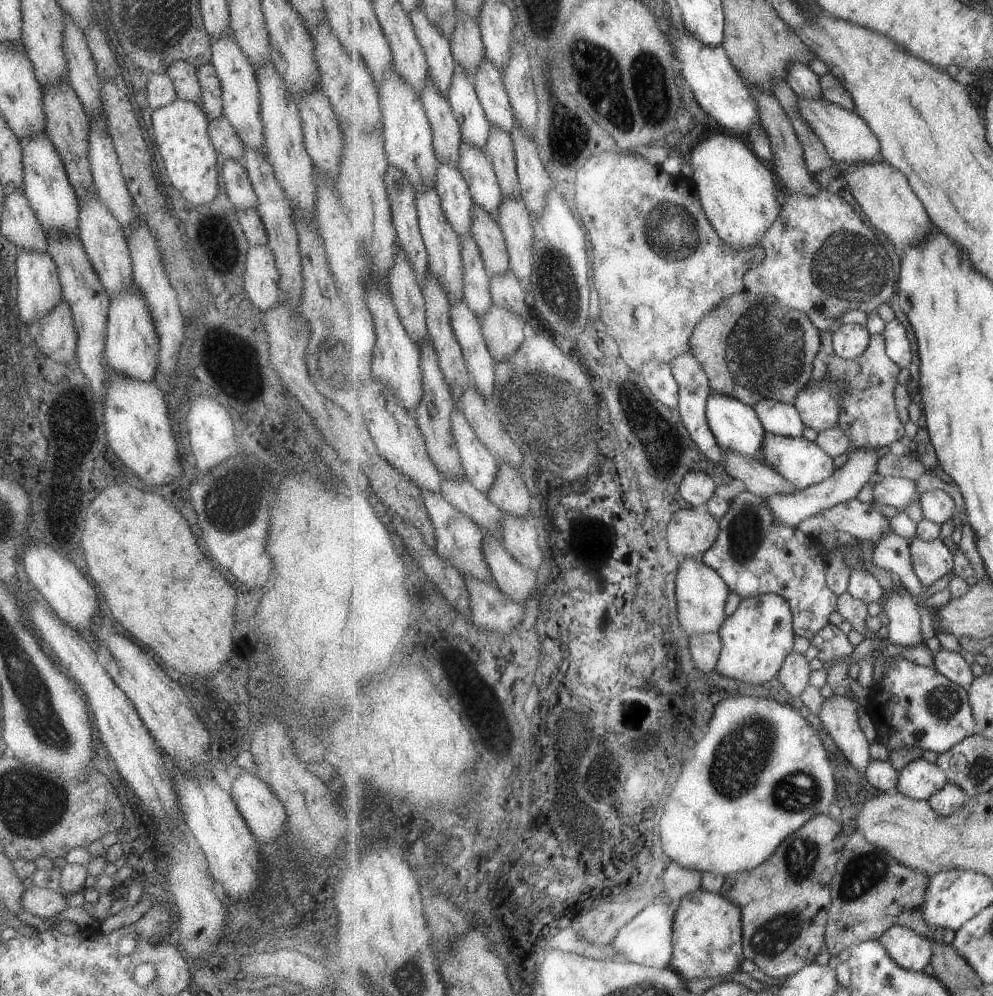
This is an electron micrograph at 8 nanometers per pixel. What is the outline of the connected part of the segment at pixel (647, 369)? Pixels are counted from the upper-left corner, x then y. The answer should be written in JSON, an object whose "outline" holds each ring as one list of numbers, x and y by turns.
{"outline":[[649,360,647,364,643,364,640,373,645,377,651,392,663,404,669,405,671,408,678,408,681,396,680,386,679,382,675,380,670,364,660,360]]}

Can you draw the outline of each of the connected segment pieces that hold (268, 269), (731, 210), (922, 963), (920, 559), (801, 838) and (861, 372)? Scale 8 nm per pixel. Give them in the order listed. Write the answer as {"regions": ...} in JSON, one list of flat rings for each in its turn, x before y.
{"regions":[[[250,246,247,249,243,290,262,313,280,298,277,267,273,260,267,246]],[[725,131,715,132,705,143,694,145,689,164,705,213,721,238,737,250,760,246,782,210,775,196,777,184,772,167,749,150,743,140]],[[905,925,889,928,880,938,891,958,903,968,921,972,933,960,933,943]],[[917,534,907,540,911,546,913,568,925,587,954,570,954,552,951,552,943,539,925,541]],[[823,813,793,832,775,854,757,868,725,877,721,893,742,910,745,957,750,958,762,972,775,978,789,977,804,966,815,963,827,942,826,928,832,907,831,881,849,840,841,821]],[[873,334,867,350,859,358,845,360,837,354,832,354,827,361,826,374,845,382,845,402,841,402,838,426,851,440,850,451,867,446,885,448,905,436,905,423,901,422,895,404,895,388,900,369,900,364,887,352,884,334]]]}

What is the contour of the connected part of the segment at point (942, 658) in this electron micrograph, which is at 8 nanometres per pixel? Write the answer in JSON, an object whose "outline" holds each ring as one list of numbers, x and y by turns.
{"outline":[[941,648,937,654,933,656,934,667,949,680,960,684,969,689,975,680,975,674,971,670,971,666,967,664,967,660,961,656,960,652,949,651]]}

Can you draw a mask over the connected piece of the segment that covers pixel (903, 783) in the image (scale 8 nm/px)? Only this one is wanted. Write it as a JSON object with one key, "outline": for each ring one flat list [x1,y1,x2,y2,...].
{"outline":[[916,758,899,772,896,792,909,798,929,801,929,798,939,792,949,783,945,770,936,762,929,763,924,758]]}

